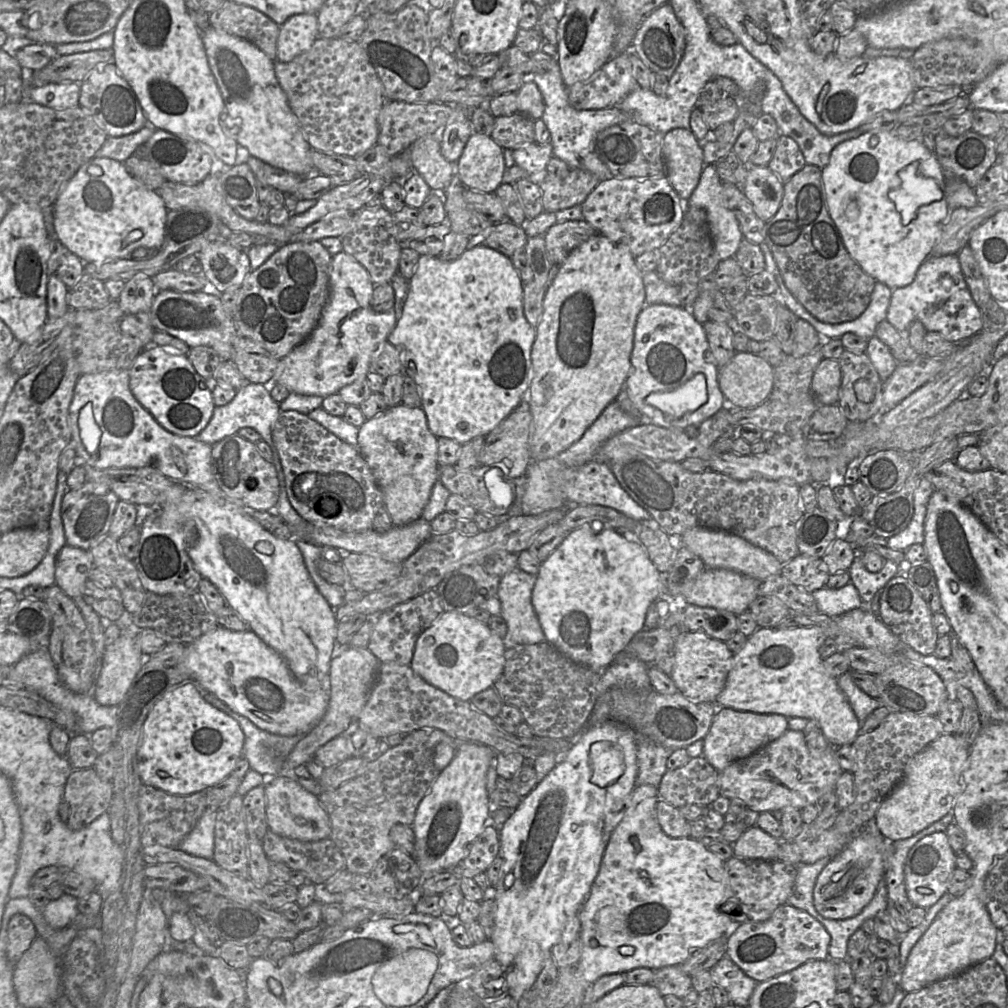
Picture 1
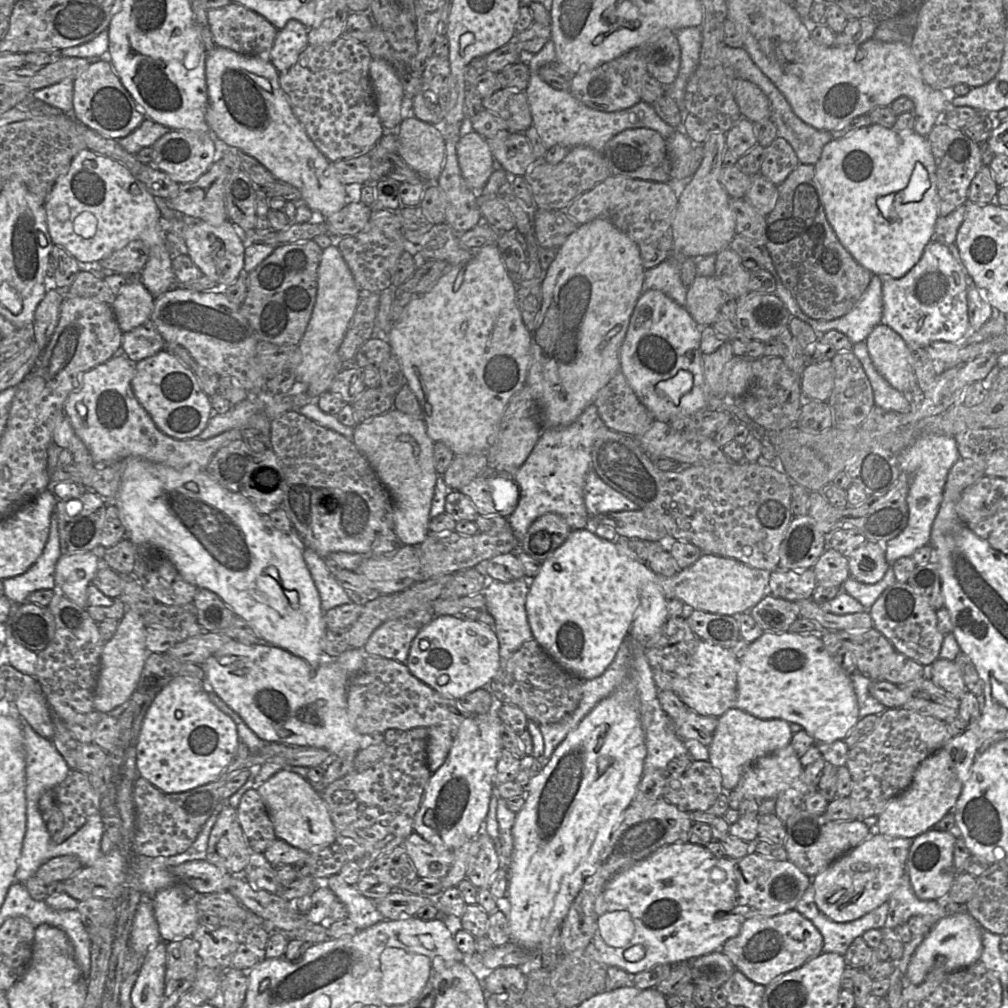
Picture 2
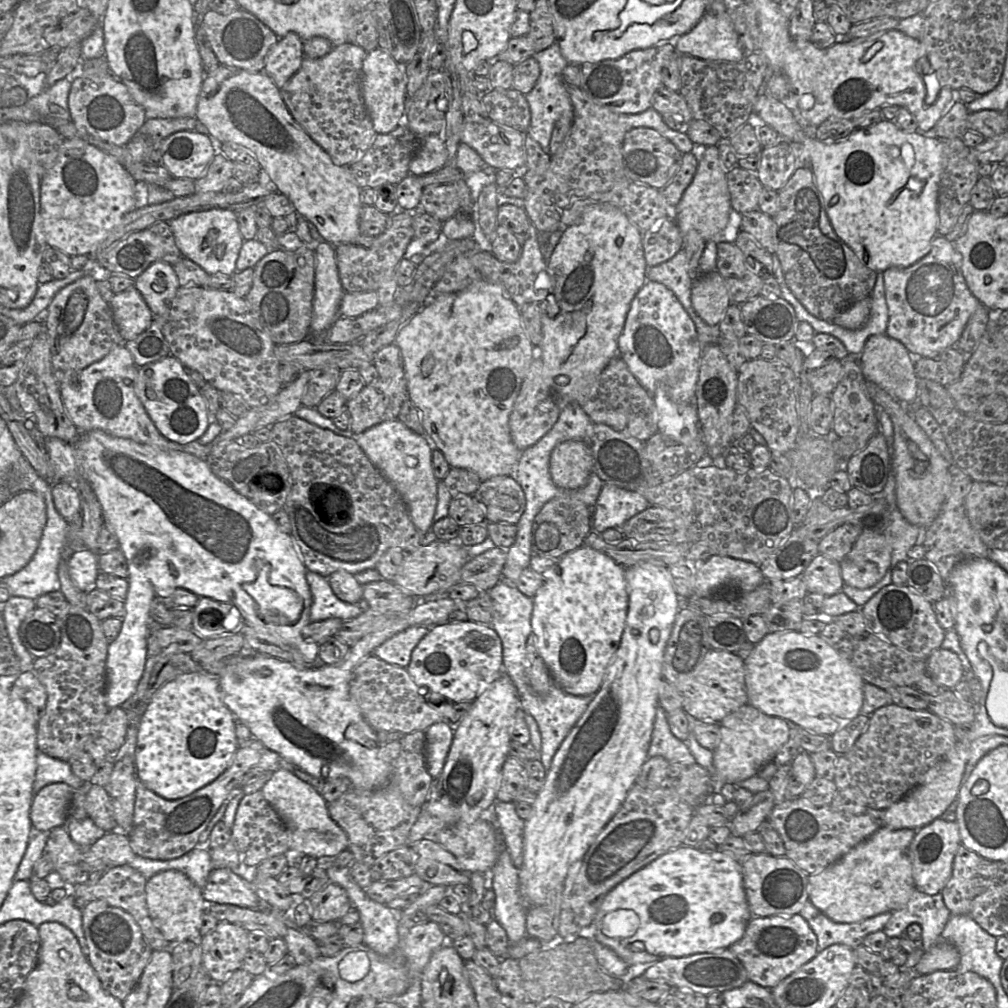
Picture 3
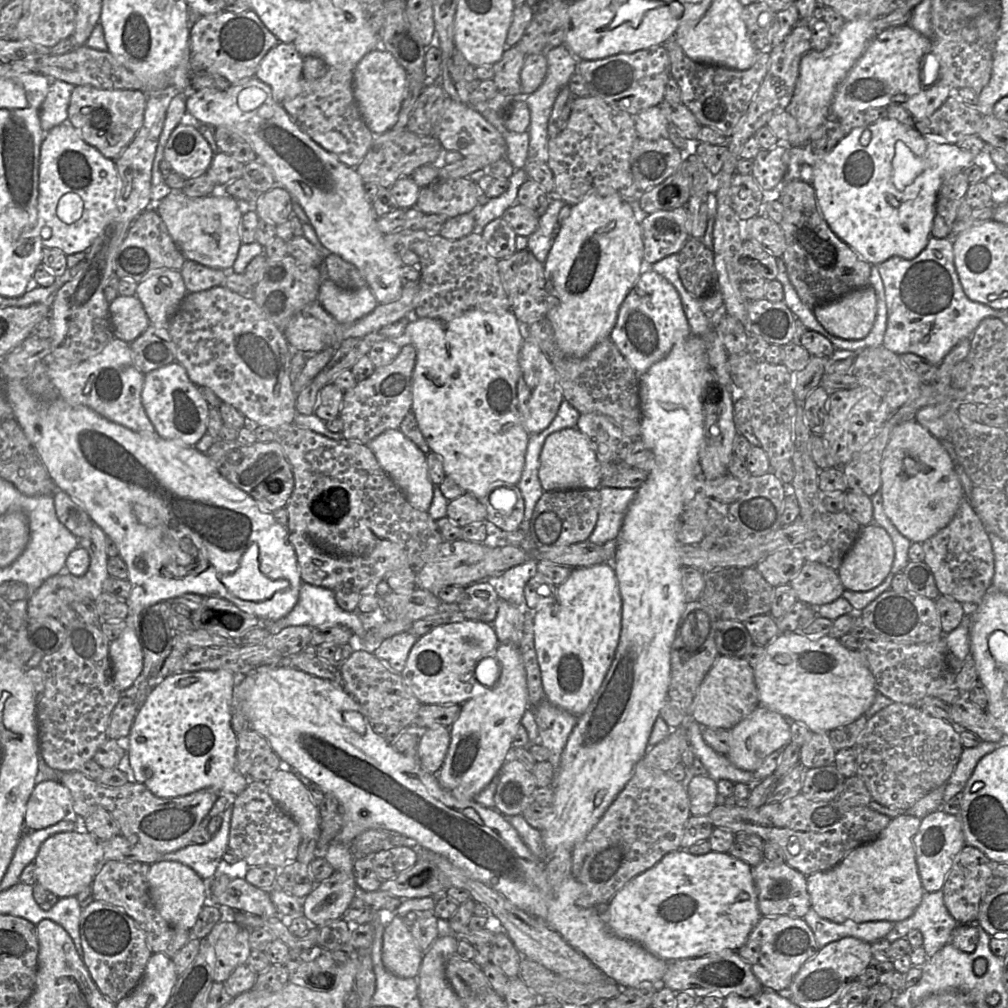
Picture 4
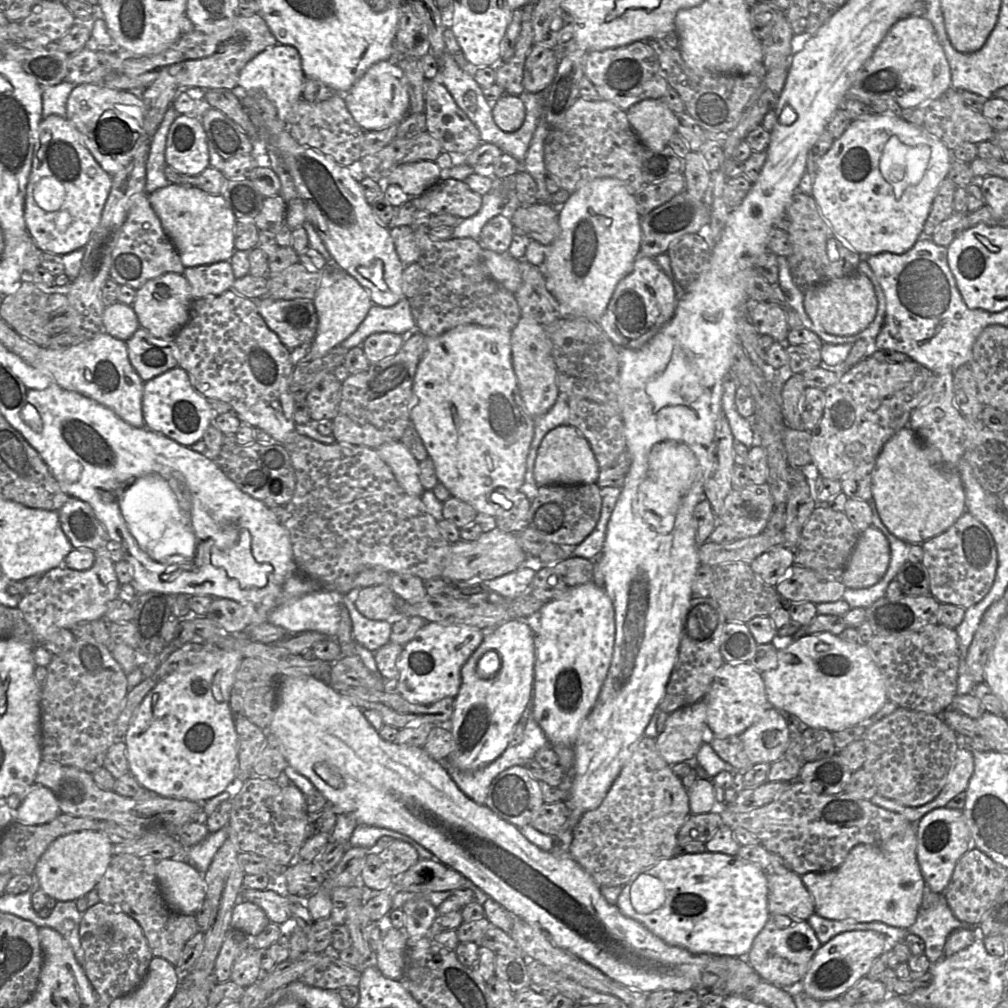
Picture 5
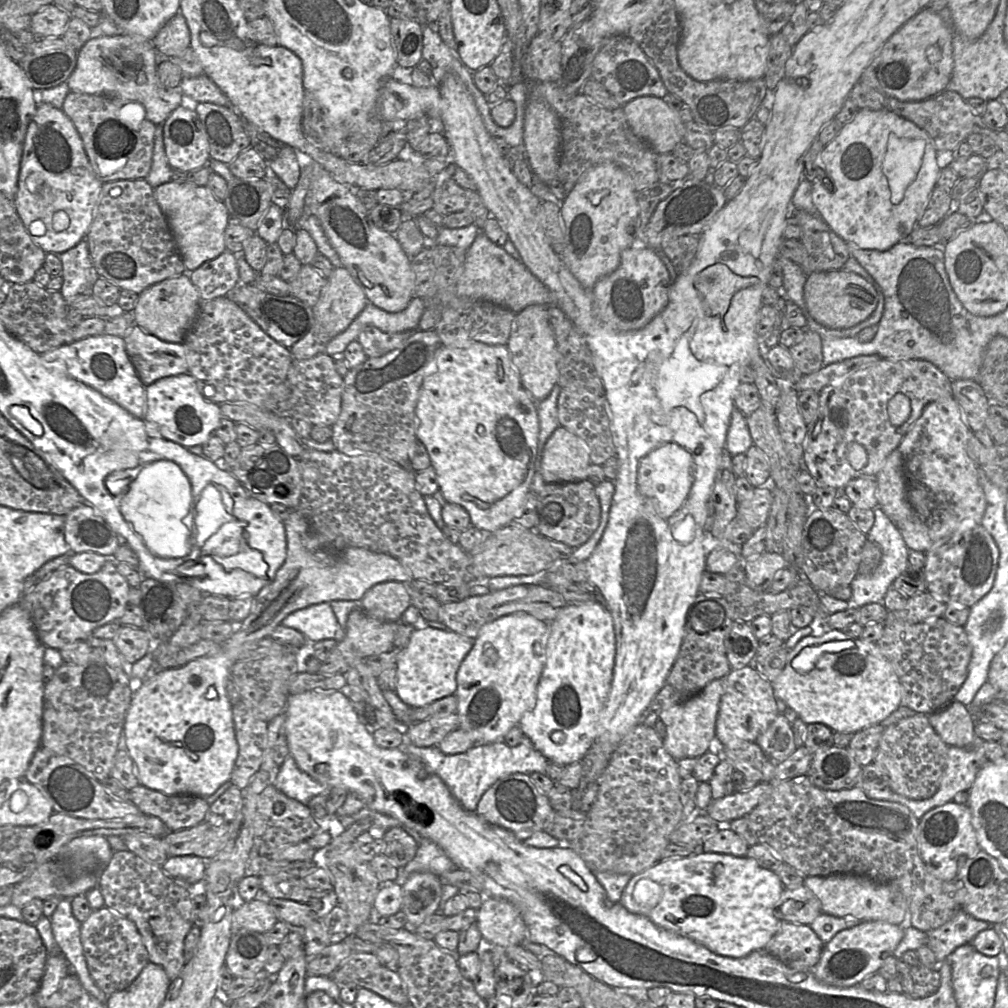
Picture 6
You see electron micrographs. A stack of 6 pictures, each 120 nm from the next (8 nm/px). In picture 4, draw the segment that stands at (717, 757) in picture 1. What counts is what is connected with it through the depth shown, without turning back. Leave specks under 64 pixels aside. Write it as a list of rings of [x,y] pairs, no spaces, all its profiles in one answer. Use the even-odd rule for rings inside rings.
[[[761,705],[733,728],[727,730],[730,731],[730,749],[726,756],[736,767],[747,771],[755,771],[767,756],[791,742],[790,726],[783,716]]]

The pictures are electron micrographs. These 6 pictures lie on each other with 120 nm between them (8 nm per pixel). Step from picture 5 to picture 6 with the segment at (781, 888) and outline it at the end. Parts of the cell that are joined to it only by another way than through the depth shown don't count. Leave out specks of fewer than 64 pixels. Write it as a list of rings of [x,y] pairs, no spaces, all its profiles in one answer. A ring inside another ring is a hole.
[[[806,886],[784,888],[776,906],[779,920],[793,924],[811,924],[823,912],[819,899]]]

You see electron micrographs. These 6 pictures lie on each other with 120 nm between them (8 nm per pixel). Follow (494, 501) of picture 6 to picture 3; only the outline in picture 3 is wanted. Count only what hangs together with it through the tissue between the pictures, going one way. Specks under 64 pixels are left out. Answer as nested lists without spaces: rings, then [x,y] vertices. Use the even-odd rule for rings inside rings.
[[[481,280],[460,292],[445,294],[436,298],[436,300],[430,300],[427,306],[423,306],[399,330],[394,343],[399,347],[401,352],[402,364],[407,379],[408,397],[419,410],[424,430],[435,442],[436,447],[444,454],[448,464],[451,467],[474,471],[478,474],[481,481],[495,476],[512,476],[522,452],[515,446],[512,440],[509,418],[519,394],[521,384],[536,356],[536,348],[531,343],[525,331],[519,307],[507,295],[503,287],[499,284]]]

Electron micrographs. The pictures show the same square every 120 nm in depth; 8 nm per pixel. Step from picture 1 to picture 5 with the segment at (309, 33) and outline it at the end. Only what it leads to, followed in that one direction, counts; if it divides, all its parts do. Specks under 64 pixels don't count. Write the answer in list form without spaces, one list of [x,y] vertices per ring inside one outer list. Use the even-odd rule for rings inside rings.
[[[276,44],[253,57],[239,74],[238,86],[245,91],[261,90],[277,109],[280,120],[287,123],[294,104],[302,98],[305,75],[299,52],[290,45]]]

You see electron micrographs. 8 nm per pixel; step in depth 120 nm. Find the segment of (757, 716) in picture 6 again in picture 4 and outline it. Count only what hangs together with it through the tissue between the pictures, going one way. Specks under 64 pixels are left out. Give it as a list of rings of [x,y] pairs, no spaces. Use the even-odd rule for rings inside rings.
[[[719,655],[702,681],[697,695],[686,713],[702,727],[731,729],[759,705],[754,668],[744,658]]]

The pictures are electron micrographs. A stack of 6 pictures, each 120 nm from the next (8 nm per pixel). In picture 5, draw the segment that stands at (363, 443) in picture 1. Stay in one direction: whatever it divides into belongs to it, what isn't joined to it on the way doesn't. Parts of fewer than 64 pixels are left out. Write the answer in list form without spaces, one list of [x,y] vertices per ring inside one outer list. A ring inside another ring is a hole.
[[[401,441],[389,442],[375,449],[390,467],[397,482],[410,495],[422,497],[425,489],[420,482],[419,462]]]

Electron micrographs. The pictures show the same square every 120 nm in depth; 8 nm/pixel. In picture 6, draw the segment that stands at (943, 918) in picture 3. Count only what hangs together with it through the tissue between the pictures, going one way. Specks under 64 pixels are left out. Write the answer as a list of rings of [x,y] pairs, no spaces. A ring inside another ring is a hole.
[[[958,910],[948,922],[926,932],[928,946],[934,952],[937,962],[943,962],[956,948],[971,943],[979,932],[990,927],[992,925],[987,921],[979,920],[963,910]]]

